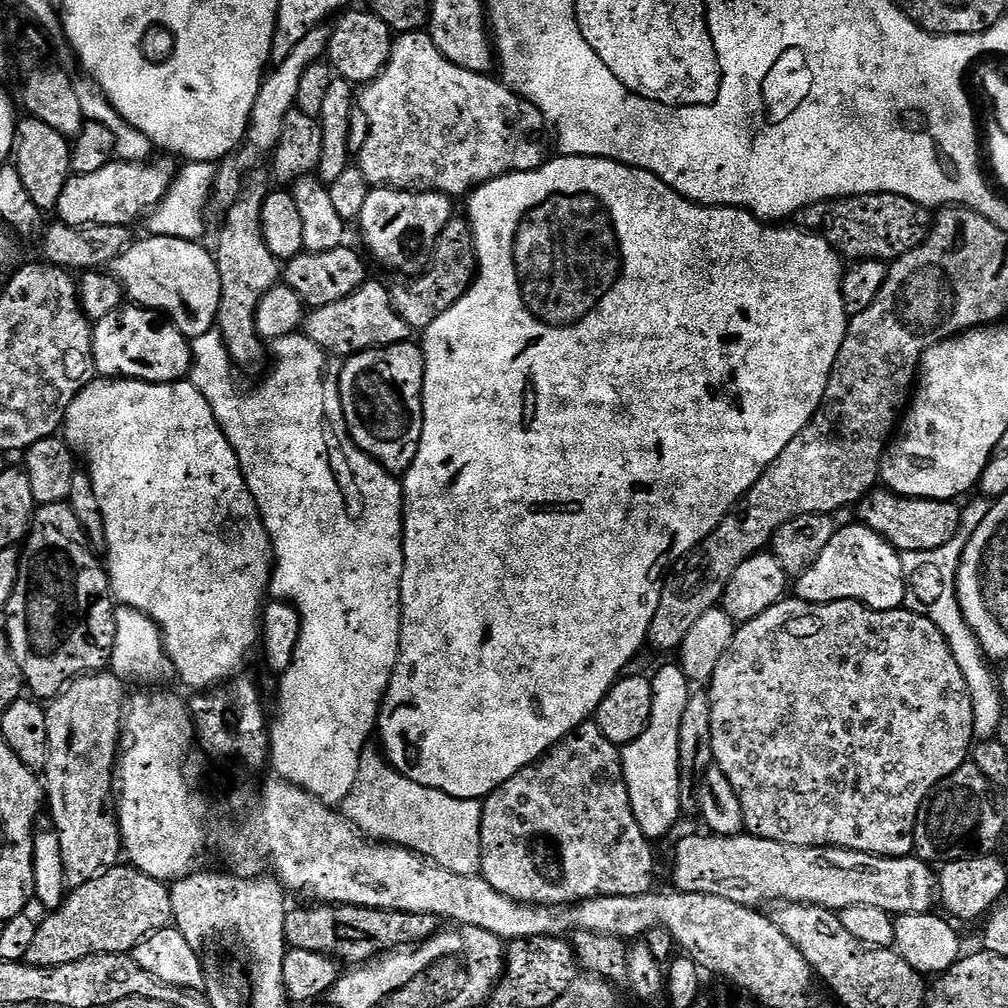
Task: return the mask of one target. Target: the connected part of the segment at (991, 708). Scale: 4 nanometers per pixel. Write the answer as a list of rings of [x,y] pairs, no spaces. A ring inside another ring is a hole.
[[[975,499],[968,505],[966,503],[963,505],[960,530],[954,538],[950,538],[950,542],[946,542],[946,546],[938,546],[938,550],[925,552],[906,552],[903,553],[902,559],[904,561],[904,604],[909,612],[917,612],[930,618],[930,622],[934,622],[934,626],[942,630],[954,654],[954,662],[958,662],[958,670],[962,670],[962,678],[966,678],[966,686],[970,690],[970,702],[974,710],[972,735],[977,741],[981,741],[995,737],[998,724],[1006,714],[1006,708],[1004,708],[1005,697],[1000,691],[997,673],[995,671],[992,673],[993,665],[964,617],[956,589],[958,570],[968,540],[974,534],[974,530],[982,526],[986,514],[990,514],[992,509],[992,504],[987,499]]]

